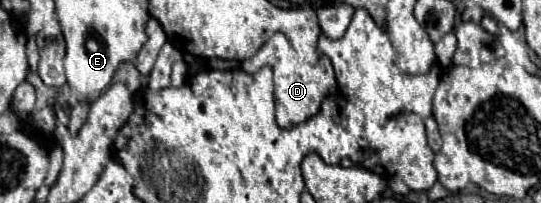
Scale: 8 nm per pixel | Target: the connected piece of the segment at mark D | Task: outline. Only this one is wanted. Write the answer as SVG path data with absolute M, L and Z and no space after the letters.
M274 34L264 42L264 46L248 60L242 62L244 72L258 72L262 66L270 66L274 70L274 98L276 98L276 122L282 128L294 128L316 116L320 112L322 102L338 92L338 82L332 70L330 60L320 60L312 68L302 68L294 48L286 42L284 34Z

